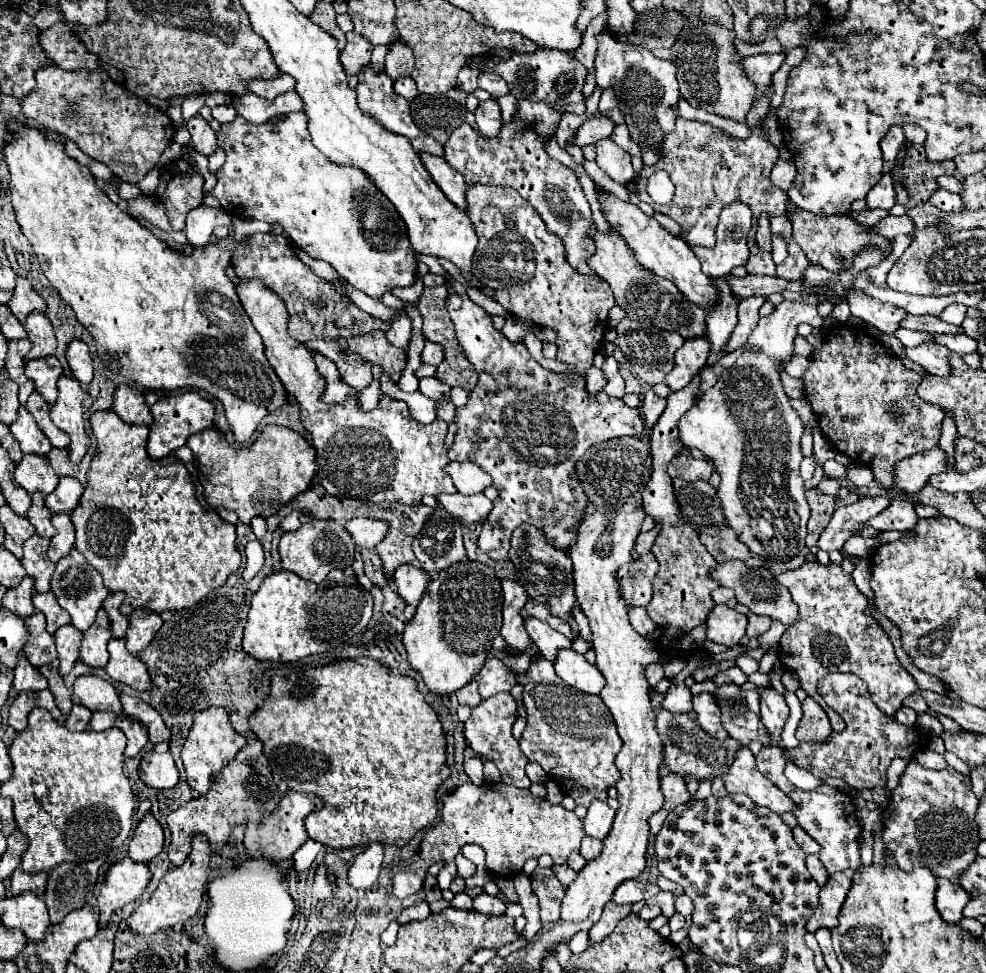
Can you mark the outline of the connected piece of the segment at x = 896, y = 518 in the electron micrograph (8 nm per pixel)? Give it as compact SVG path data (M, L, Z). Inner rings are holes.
M893 498L891 506L887 510L883 510L875 518L869 518L869 521L855 530L853 535L860 536L865 526L879 528L879 530L913 530L917 520L919 520L919 516L915 514L915 506L911 500Z

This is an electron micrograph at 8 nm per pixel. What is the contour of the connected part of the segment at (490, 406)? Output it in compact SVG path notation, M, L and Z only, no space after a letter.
M445 282L445 286L449 290L447 312L455 324L459 344L463 346L479 376L477 386L469 392L469 402L455 412L455 446L447 456L451 462L475 462L493 478L499 490L495 508L491 510L479 534L479 550L493 560L509 558L507 538L511 538L511 530L515 530L521 522L539 526L539 530L547 530L547 534L555 538L555 546L569 548L571 540L575 540L575 522L579 522L587 506L587 496L583 494L575 474L575 462L593 444L611 440L615 436L639 436L643 430L641 414L637 408L629 408L623 400L611 398L605 392L599 394L599 398L587 398L587 390L583 390L583 378L567 378L567 374L543 370L541 364L531 358L523 342L511 344L501 332L493 328L491 316L481 306L473 304L467 294L457 294L451 290L449 282Z

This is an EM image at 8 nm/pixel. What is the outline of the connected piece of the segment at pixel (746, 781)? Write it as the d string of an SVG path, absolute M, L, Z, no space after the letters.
M745 746L739 750L739 758L735 758L731 770L723 776L727 792L739 792L749 796L757 806L767 806L769 810L775 810L777 814L793 812L799 806L785 796L773 782L769 782L755 764L755 756Z

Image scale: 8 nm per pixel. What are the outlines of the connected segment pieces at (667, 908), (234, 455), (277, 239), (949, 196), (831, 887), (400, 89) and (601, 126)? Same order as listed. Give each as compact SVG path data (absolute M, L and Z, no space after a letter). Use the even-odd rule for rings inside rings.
M659 892L655 898L651 898L646 901L648 905L657 905L661 908L661 914L671 918L675 914L675 908L673 908L673 894L671 892Z
M267 424L251 446L231 446L217 428L193 434L187 440L199 472L199 482L209 506L235 510L239 520L249 524L251 518L269 518L285 508L295 496L309 490L317 474L315 448L307 438L291 428Z
M253 234L249 242L239 244L239 248L231 256L231 264L239 278L243 280L261 280L269 290L279 294L289 308L291 322L289 334L299 342L309 342L315 338L353 338L359 334L367 334L371 330L389 330L391 322L383 322L359 310L345 294L339 294L337 288L315 276L309 266L305 266L289 248L285 236L269 236L269 234Z
M943 188L935 190L933 196L929 198L929 202L931 202L933 206L937 206L939 210L943 210L943 212L959 212L961 206L963 206L959 194L947 192L947 190L943 190Z
M843 870L829 876L827 886L819 892L819 906L815 908L813 918L807 922L807 930L815 934L819 928L835 928L837 914L843 906L843 898L847 896L847 890L851 886L853 870Z
M411 76L395 80L393 88L395 88L395 92L397 92L399 96L403 96L403 98L405 98L405 100L409 100L409 102L417 96L417 86L415 86L415 82L413 82L413 78L411 78Z
M603 116L601 118L591 118L591 120L587 120L587 122L583 122L579 126L579 130L575 132L571 144L579 146L579 148L583 148L587 144L597 144L601 138L609 138L611 136L613 126L615 124L609 118L603 118Z

